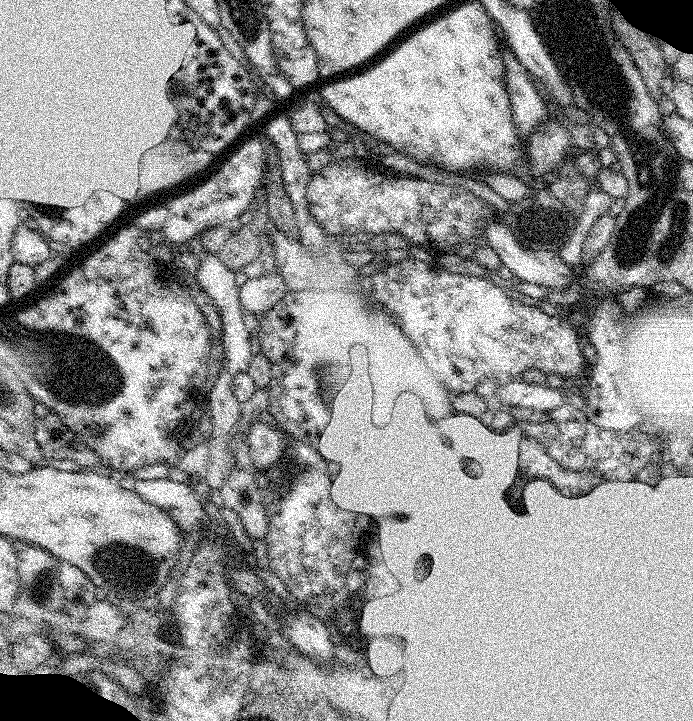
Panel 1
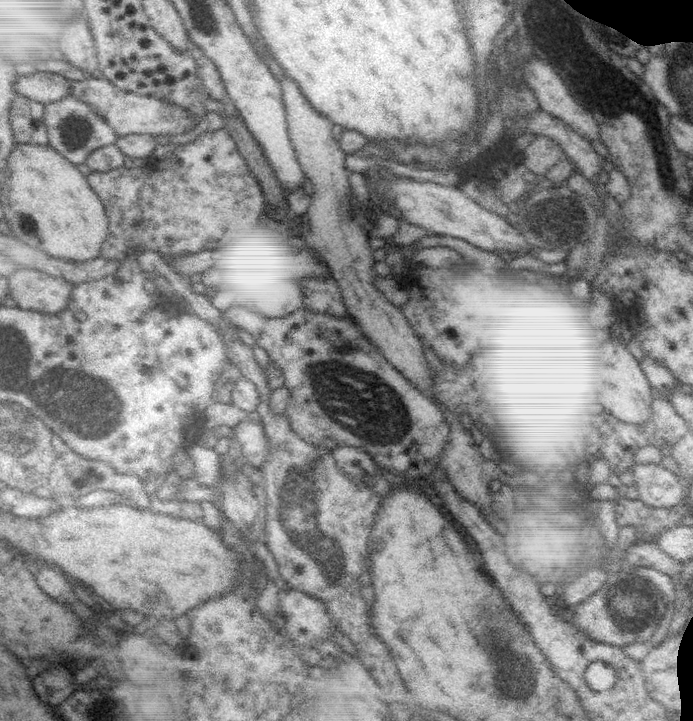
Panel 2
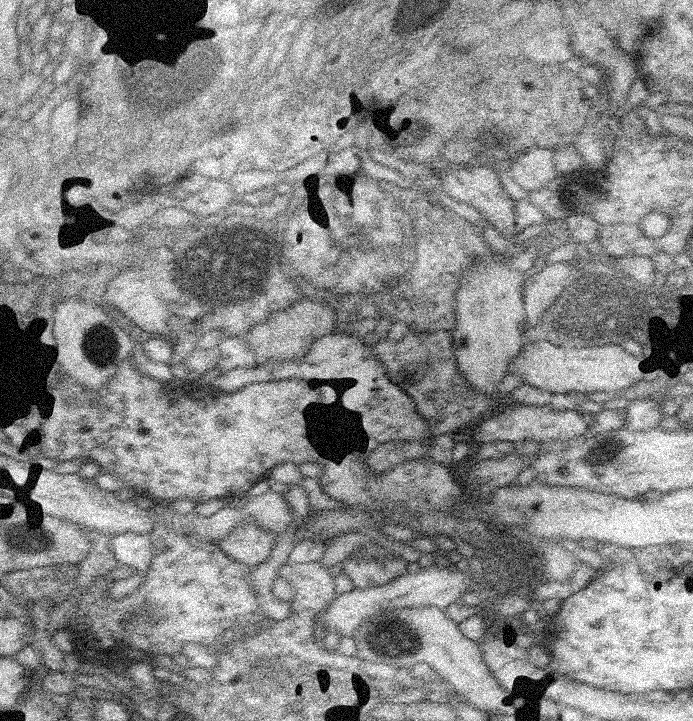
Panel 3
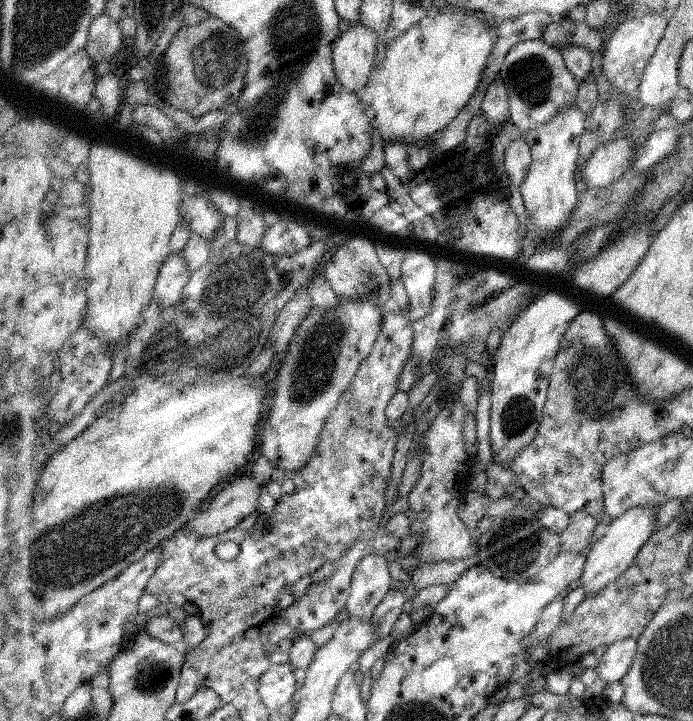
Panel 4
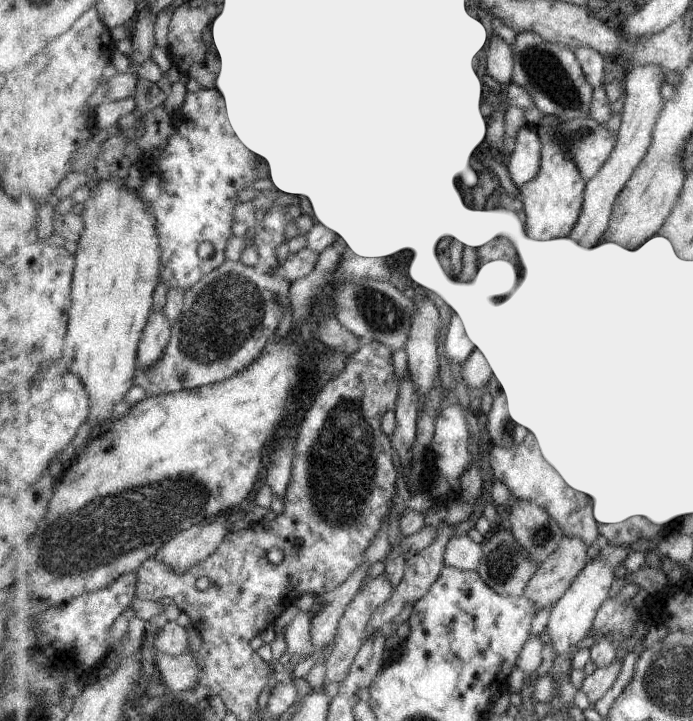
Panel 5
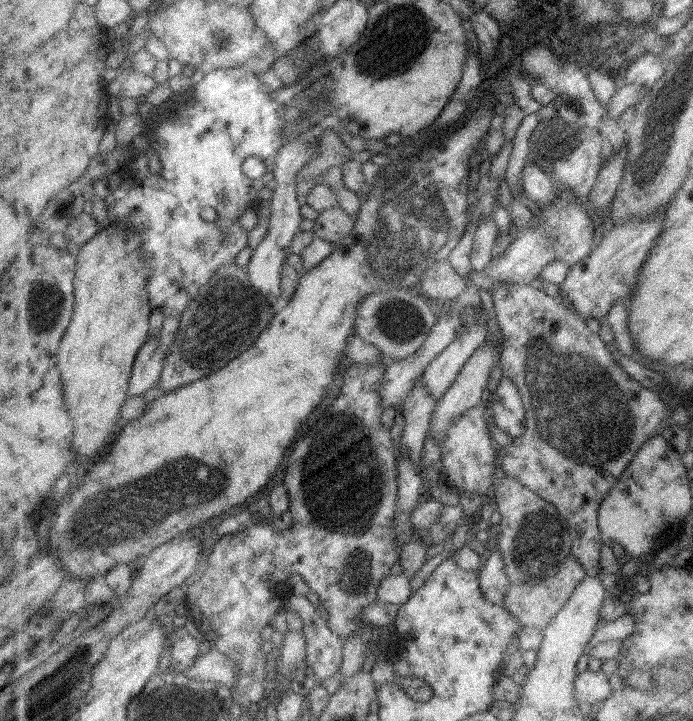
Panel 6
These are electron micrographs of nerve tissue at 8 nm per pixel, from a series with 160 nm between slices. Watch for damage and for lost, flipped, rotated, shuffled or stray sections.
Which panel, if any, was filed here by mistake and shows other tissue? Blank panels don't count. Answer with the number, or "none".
3

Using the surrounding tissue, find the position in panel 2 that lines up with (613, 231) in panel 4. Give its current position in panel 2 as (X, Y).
(236, 64)

